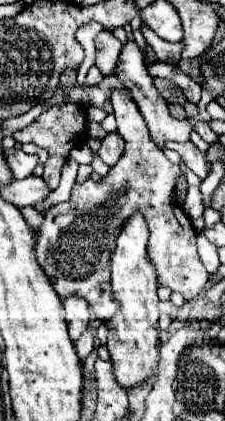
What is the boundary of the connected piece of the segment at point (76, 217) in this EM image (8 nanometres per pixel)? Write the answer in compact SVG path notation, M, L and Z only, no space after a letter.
M113 89L111 103L113 103L115 117L117 117L117 133L125 141L123 155L109 169L107 177L103 177L101 181L87 179L81 185L75 183L75 187L71 189L71 199L51 207L51 211L45 213L45 219L43 219L41 227L37 229L37 245L35 245L37 263L41 265L45 275L49 277L55 293L61 299L71 297L71 295L77 295L77 297L85 299L89 303L89 307L99 315L99 321L111 321L113 311L117 309L117 301L111 293L111 279L109 279L109 275L111 275L111 255L115 251L115 239L119 237L119 233L123 229L123 223L133 213L141 213L147 221L147 227L149 227L149 233L151 233L149 243L147 243L147 257L155 265L159 285L165 285L171 291L181 293L189 301L189 299L195 299L201 293L201 289L205 287L205 283L209 281L205 265L201 263L201 259L197 255L195 229L193 229L191 221L189 221L189 227L183 227L185 223L181 223L181 219L177 215L179 205L177 205L177 199L175 199L175 183L181 175L179 165L171 163L165 157L165 153L151 141L145 119L141 115L139 107L135 105L135 101L125 91Z

